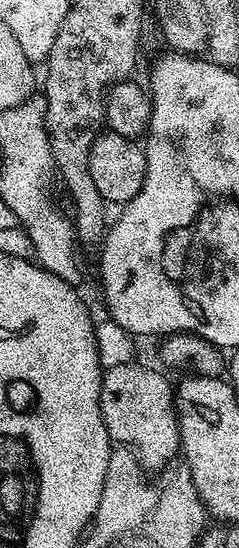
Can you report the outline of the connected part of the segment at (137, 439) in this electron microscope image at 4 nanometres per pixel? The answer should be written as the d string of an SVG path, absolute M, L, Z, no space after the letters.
M133 361L128 364L118 365L117 368L110 368L103 372L100 380L100 415L104 419L104 424L108 430L108 435L111 437L113 444L127 445L131 447L136 460L140 462L141 467L148 473L159 473L177 458L180 451L180 425L176 418L176 404L174 402L174 387L173 384L168 384L168 379L160 371L155 371L152 367L139 367L139 362Z

